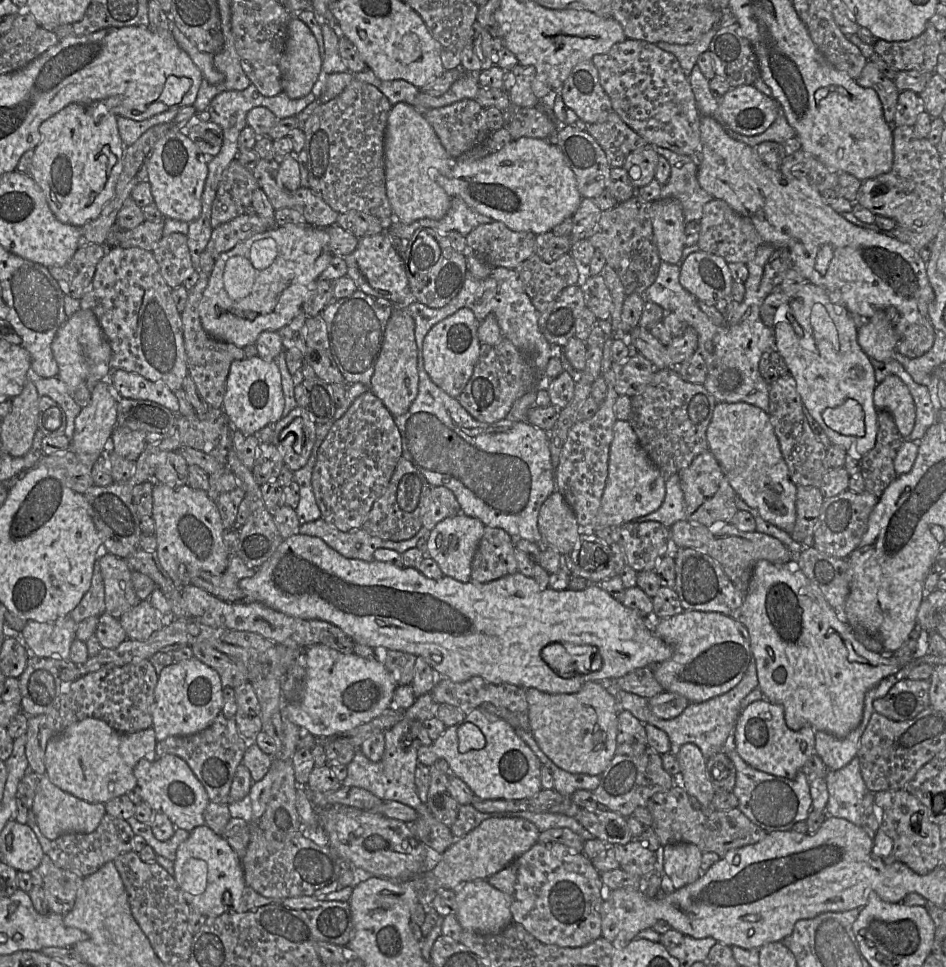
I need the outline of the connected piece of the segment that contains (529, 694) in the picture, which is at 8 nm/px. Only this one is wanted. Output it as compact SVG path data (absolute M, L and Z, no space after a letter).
M589 682L575 693L549 694L535 688L525 689L529 710L530 731L532 736L550 760L569 773L601 775L616 755L618 713L614 697L607 685L601 682Z

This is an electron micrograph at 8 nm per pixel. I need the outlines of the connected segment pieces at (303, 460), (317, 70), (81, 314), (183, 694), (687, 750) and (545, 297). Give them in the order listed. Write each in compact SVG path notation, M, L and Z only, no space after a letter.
M300 406L295 407L287 416L293 417L293 420L281 432L279 442L275 445L283 457L284 466L296 472L307 463L312 453L317 424L312 421L309 411Z
M292 17L280 61L282 90L292 99L308 95L321 76L322 63L315 36L303 21Z
M79 309L72 316L67 317L57 331L51 347L59 367L58 377L66 384L70 392L74 391L81 383L85 383L89 375L89 362L108 363L111 357L109 342L90 310Z
M196 657L165 666L158 674L152 707L152 728L157 741L169 736L192 735L207 728L222 714L223 686L219 674Z
M692 743L684 744L678 749L677 759L680 773L676 784L681 784L689 797L695 797L703 807L707 807L715 790L707 771L707 760L700 748Z
M535 253L516 270L532 304L541 314L564 289L578 284L580 277L578 264L570 253L549 263Z

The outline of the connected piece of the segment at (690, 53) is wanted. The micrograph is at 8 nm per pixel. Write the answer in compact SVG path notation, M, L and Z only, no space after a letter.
M729 11L722 12L723 16L721 20L694 43L687 45L671 44L667 42L656 43L660 49L676 56L684 74L687 77L690 75L693 67L697 64L699 55L709 50L710 43L717 31L725 25L736 22L736 19Z

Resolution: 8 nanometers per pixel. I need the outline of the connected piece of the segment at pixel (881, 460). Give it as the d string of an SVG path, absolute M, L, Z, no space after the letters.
M878 410L876 443L860 459L865 491L877 499L898 476L894 459L904 440L892 415L886 410Z

